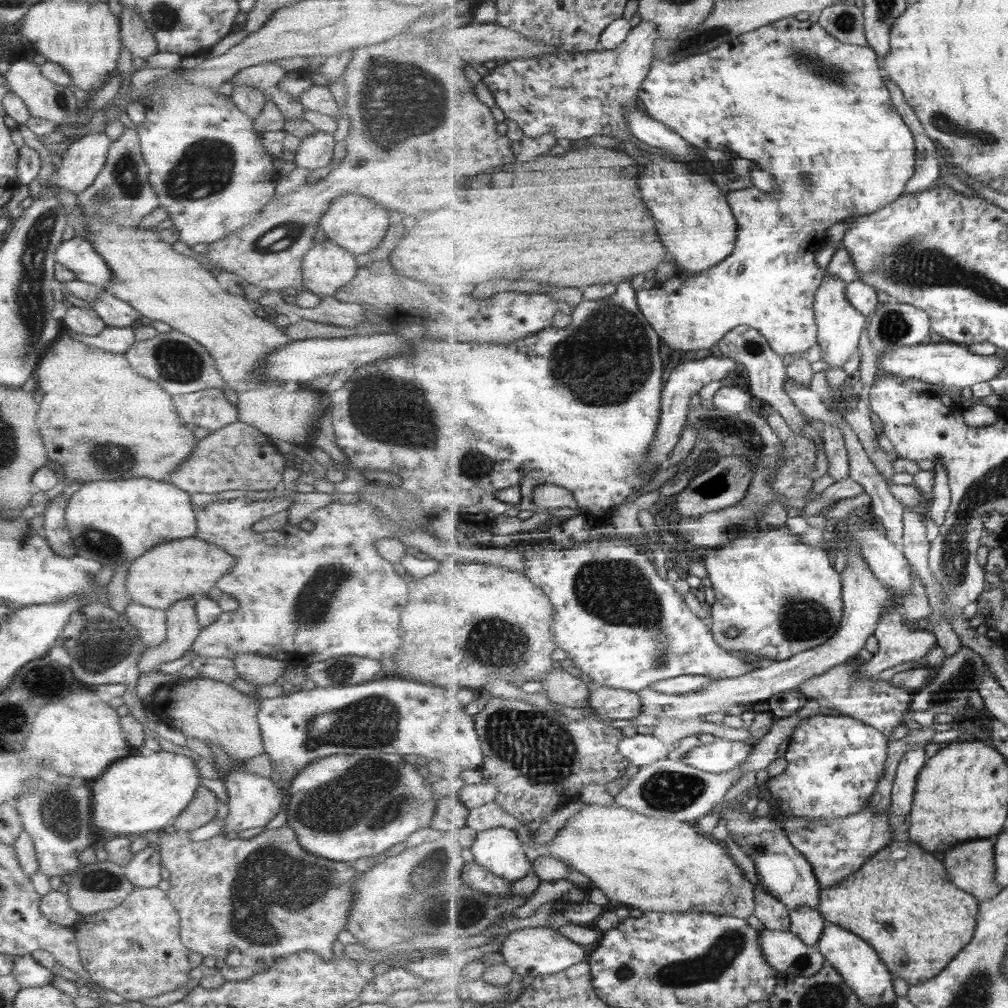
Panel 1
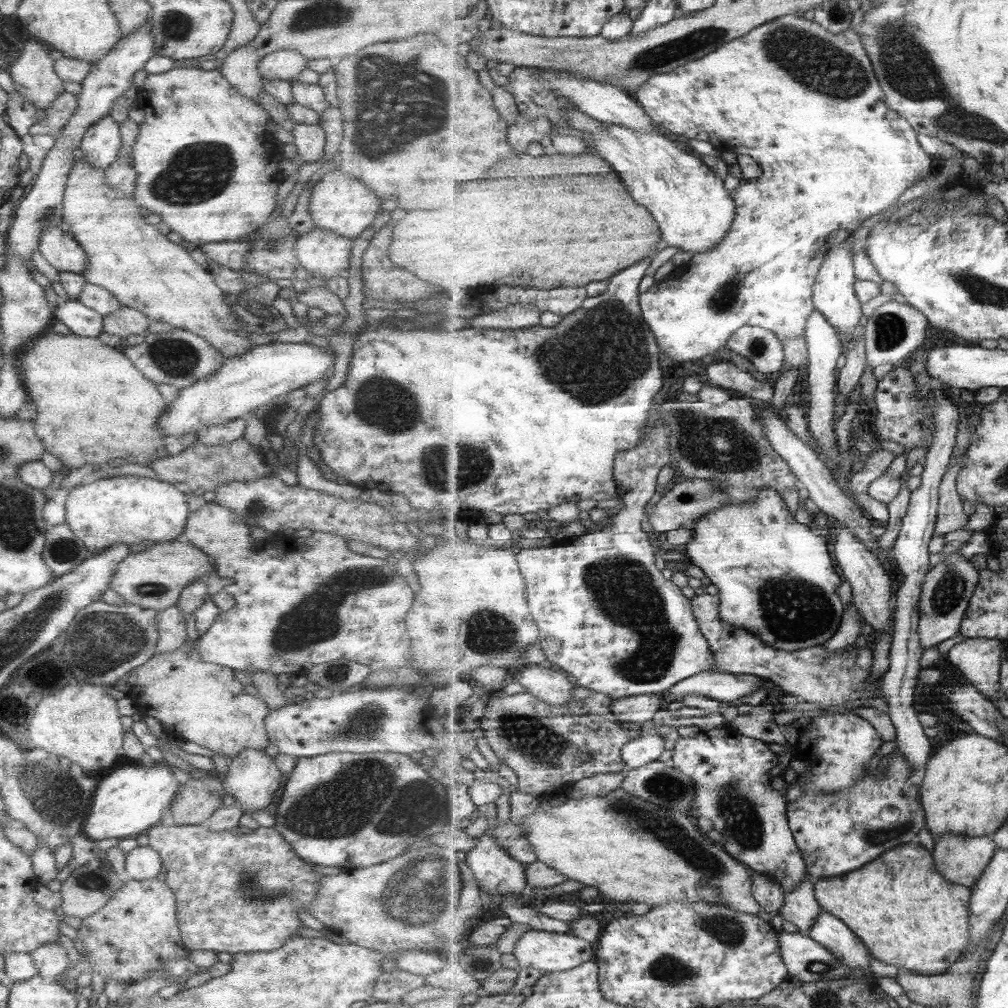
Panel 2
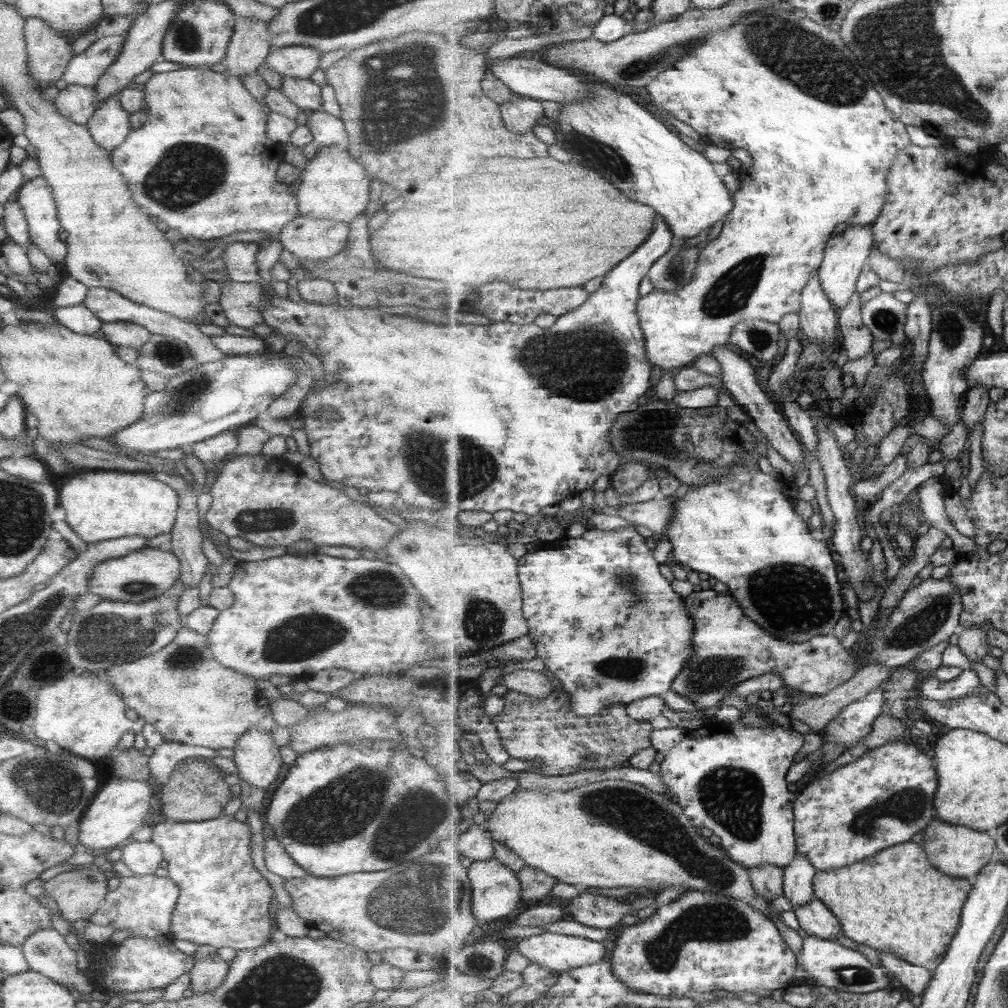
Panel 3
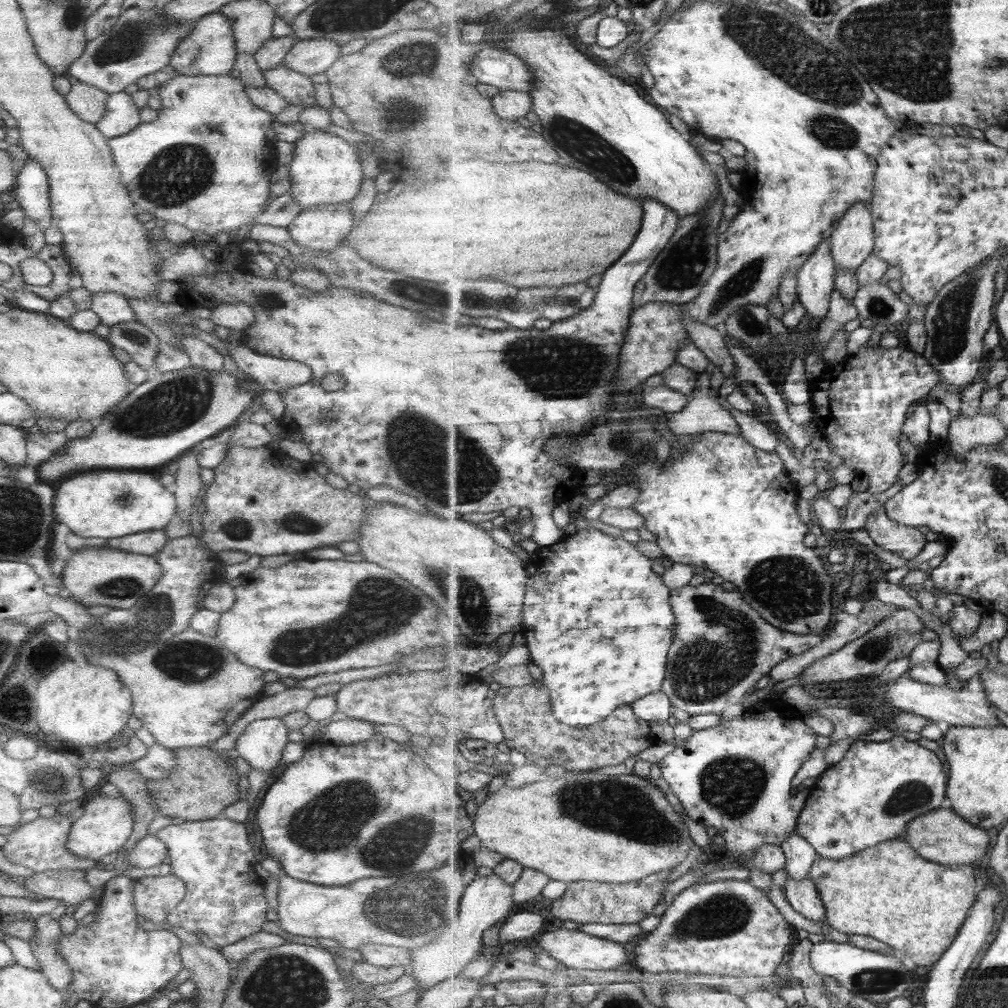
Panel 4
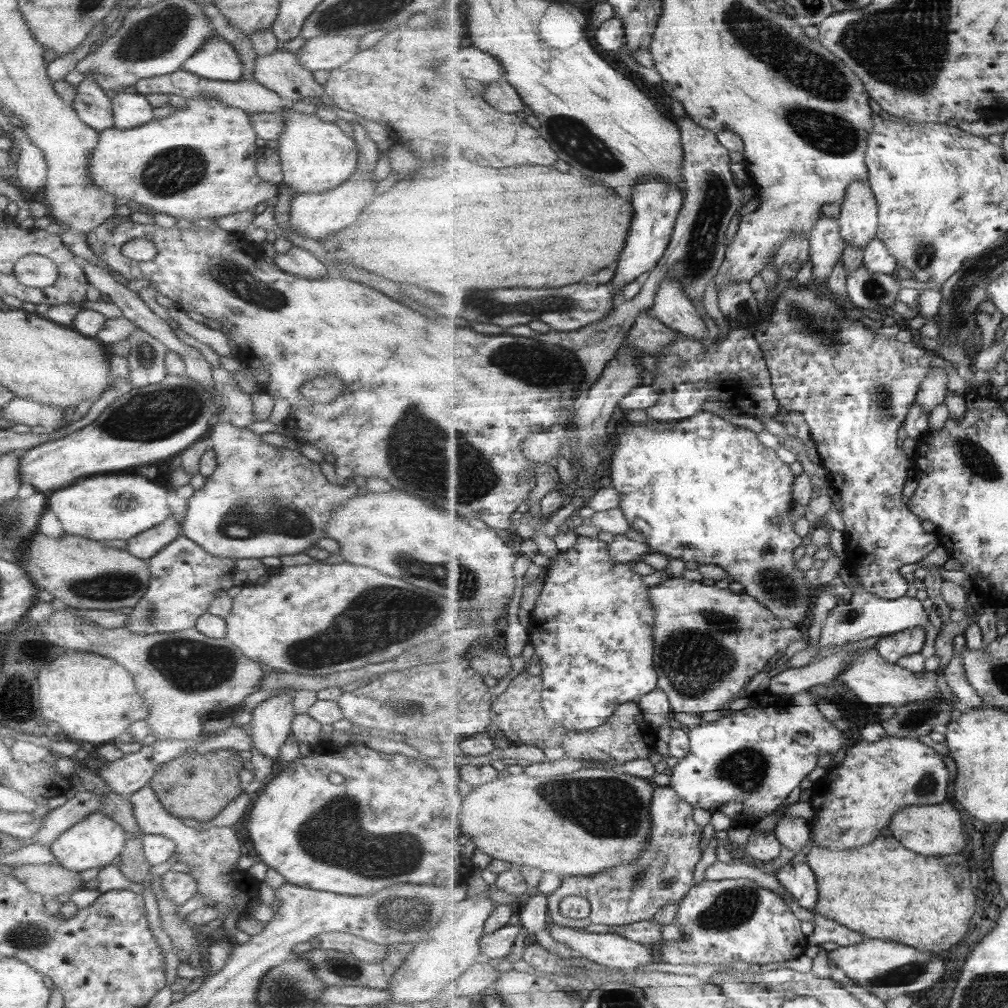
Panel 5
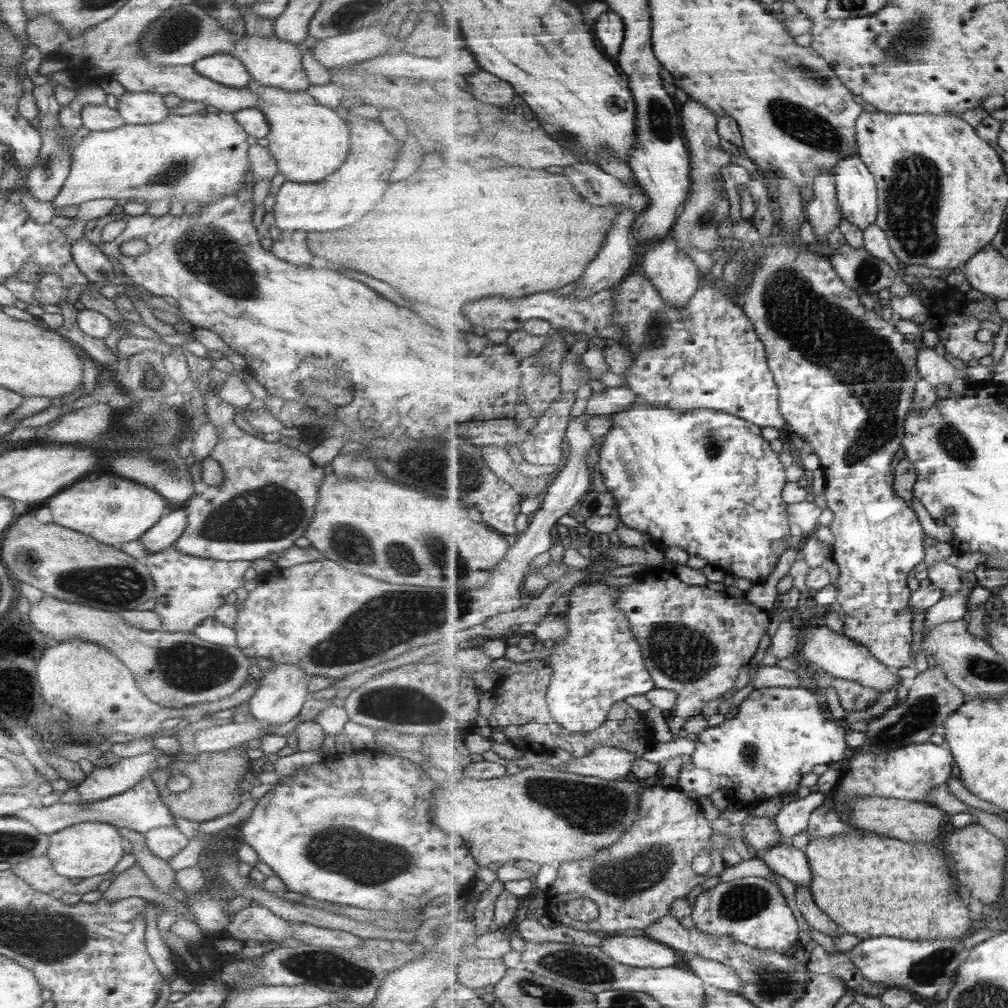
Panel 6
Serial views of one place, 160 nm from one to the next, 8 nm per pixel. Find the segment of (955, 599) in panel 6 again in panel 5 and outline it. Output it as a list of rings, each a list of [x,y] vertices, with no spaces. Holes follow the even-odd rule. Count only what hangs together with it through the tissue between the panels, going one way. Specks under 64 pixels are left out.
[[[916,626],[887,637],[880,637],[875,648],[887,662],[898,664],[904,656],[923,650],[925,636],[925,630]]]

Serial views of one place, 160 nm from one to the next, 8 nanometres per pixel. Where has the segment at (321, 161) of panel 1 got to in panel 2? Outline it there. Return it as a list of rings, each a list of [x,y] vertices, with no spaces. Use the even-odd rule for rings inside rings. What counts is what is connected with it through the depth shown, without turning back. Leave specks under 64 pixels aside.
[[[294,123],[290,133],[292,136],[291,144],[295,146],[297,156],[303,162],[302,164],[313,164],[322,157],[324,132],[318,124]]]

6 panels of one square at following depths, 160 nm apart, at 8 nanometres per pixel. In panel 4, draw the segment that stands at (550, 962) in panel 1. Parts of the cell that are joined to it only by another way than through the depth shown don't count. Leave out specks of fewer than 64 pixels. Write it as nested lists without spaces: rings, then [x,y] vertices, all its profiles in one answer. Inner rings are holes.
[[[556,926],[553,931],[543,933],[537,949],[547,951],[555,960],[561,962],[567,969],[579,970],[619,970],[625,964],[631,964],[633,952],[630,945],[615,940],[605,940],[599,936],[579,930],[571,930]]]

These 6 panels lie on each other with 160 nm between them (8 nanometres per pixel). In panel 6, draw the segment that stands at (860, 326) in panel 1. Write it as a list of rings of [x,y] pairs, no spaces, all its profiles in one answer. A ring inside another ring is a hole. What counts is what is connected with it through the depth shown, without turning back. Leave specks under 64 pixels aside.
[[[860,154],[848,156],[834,168],[838,201],[842,217],[859,229],[867,229],[877,223],[880,212],[876,176]]]

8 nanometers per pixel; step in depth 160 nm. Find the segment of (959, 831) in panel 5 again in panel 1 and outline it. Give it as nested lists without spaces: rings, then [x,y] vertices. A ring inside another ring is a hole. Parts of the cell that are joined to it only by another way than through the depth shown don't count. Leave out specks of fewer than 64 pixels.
[[[980,839],[957,844],[944,853],[950,880],[965,892],[973,893],[981,903],[1002,891],[996,877],[995,850],[991,840]]]

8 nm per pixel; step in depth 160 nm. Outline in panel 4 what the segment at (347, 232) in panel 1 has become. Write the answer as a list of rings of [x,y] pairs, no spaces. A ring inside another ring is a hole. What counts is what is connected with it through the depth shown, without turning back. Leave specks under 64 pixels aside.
[[[311,129],[291,144],[293,156],[289,167],[290,187],[287,195],[299,206],[300,211],[313,206],[339,205],[355,199],[364,179],[354,145],[334,134]]]

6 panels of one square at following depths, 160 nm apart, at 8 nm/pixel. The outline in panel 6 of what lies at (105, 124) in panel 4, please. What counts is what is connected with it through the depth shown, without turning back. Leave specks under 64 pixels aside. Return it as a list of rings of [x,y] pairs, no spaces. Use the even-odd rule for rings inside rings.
[[[125,91],[117,98],[116,111],[124,124],[157,124],[169,114],[161,95]]]

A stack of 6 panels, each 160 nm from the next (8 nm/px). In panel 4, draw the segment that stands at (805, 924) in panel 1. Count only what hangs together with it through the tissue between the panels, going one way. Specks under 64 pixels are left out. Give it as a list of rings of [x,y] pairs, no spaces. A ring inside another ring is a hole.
[[[796,831],[781,846],[787,857],[785,869],[788,876],[795,880],[810,876],[813,863],[819,857],[815,847]]]

